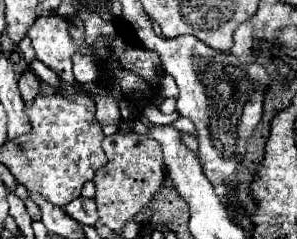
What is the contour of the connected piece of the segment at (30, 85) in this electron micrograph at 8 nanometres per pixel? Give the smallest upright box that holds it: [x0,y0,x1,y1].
[19,70,39,106]

